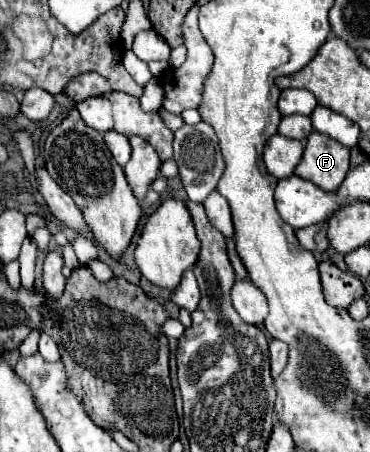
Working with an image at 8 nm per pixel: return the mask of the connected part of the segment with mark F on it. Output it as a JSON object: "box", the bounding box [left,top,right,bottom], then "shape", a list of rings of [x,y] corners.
{"box":[295,131,349,191],"shape":[[[313,131],[305,141],[303,159],[295,175],[315,183],[323,191],[337,191],[349,173],[349,147]]]}

